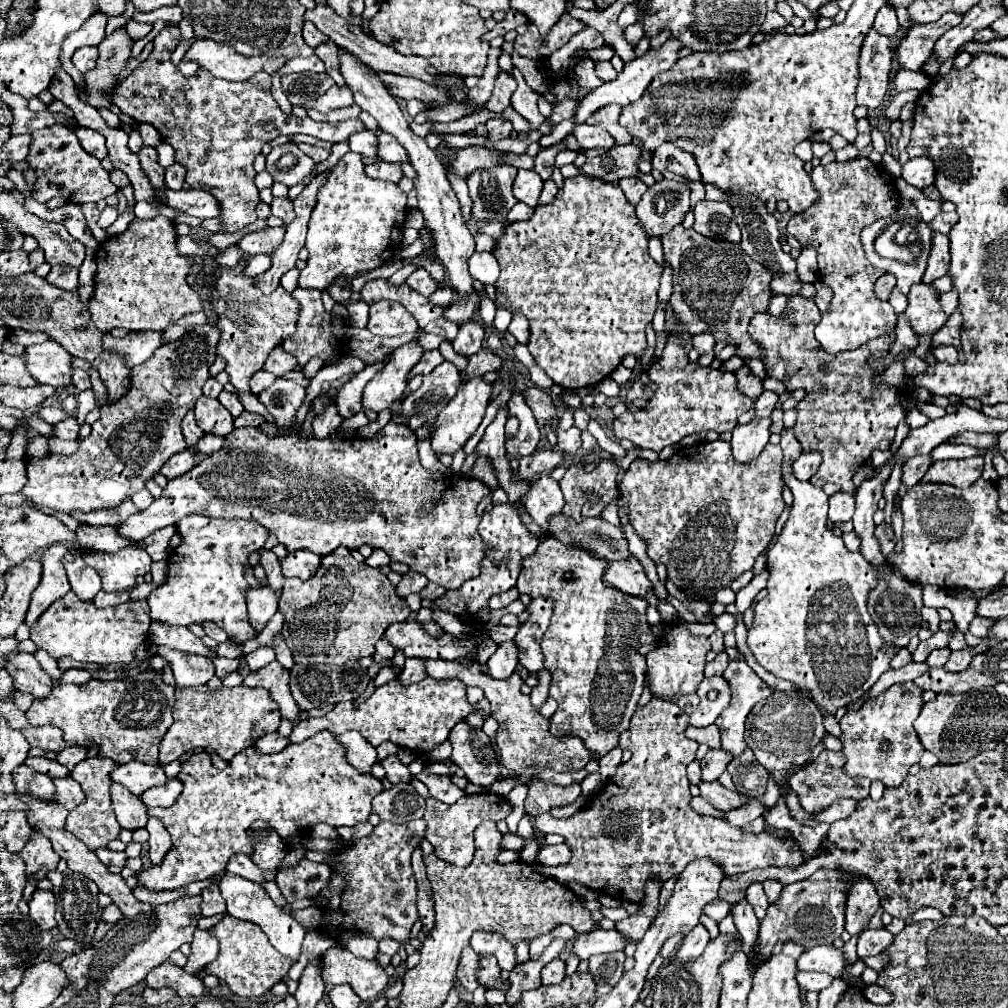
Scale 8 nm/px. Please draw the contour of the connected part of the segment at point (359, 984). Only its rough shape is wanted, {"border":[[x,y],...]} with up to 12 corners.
{"border":[[350,951],[324,953],[326,993],[350,985],[362,1001],[388,985],[378,961]]}

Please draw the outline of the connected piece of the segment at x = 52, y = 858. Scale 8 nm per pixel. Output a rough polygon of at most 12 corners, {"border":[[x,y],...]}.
{"border":[[40,831],[22,853],[28,881],[46,879],[60,861]]}

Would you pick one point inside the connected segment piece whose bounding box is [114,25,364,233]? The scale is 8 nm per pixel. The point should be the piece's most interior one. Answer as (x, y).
(217, 128)

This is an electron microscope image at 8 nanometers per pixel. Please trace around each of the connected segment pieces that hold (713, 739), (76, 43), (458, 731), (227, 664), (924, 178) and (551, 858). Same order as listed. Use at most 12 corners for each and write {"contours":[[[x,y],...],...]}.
{"contours":[[[716,725],[692,727],[684,733],[688,739],[704,743],[710,749],[720,747]],[[90,15],[62,41],[60,61],[70,73],[72,55],[104,39],[106,17]],[[452,727],[450,761],[470,783],[500,779],[496,751],[482,729]],[[216,657],[216,675],[224,679],[228,673],[236,671],[238,659]],[[914,157],[902,179],[918,189],[934,183],[934,163]],[[540,845],[538,861],[548,867],[572,859],[568,845]]]}

